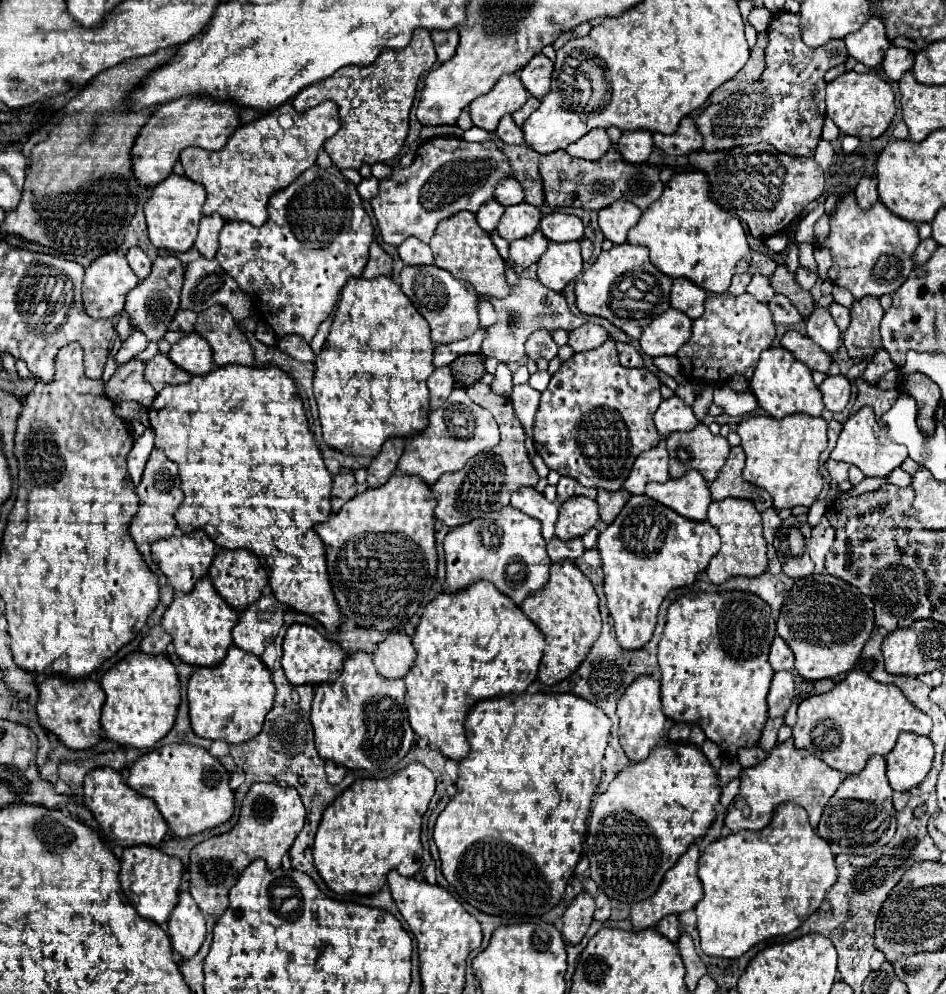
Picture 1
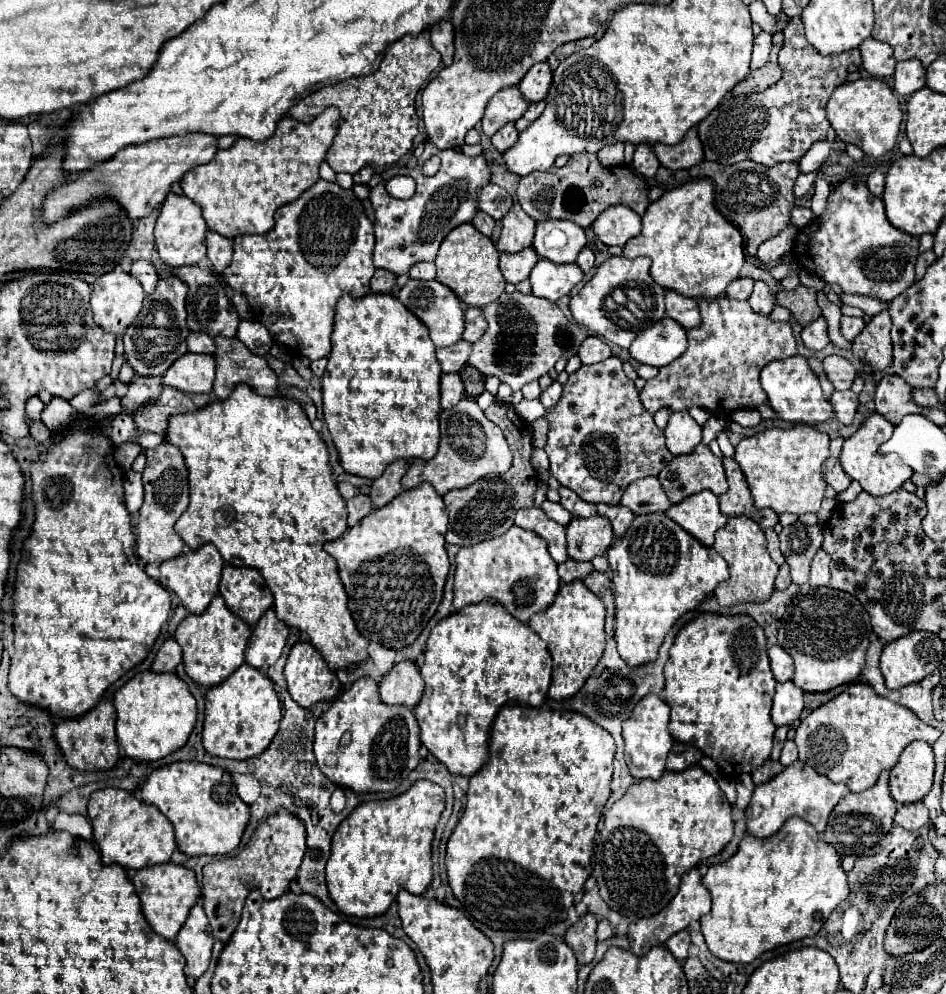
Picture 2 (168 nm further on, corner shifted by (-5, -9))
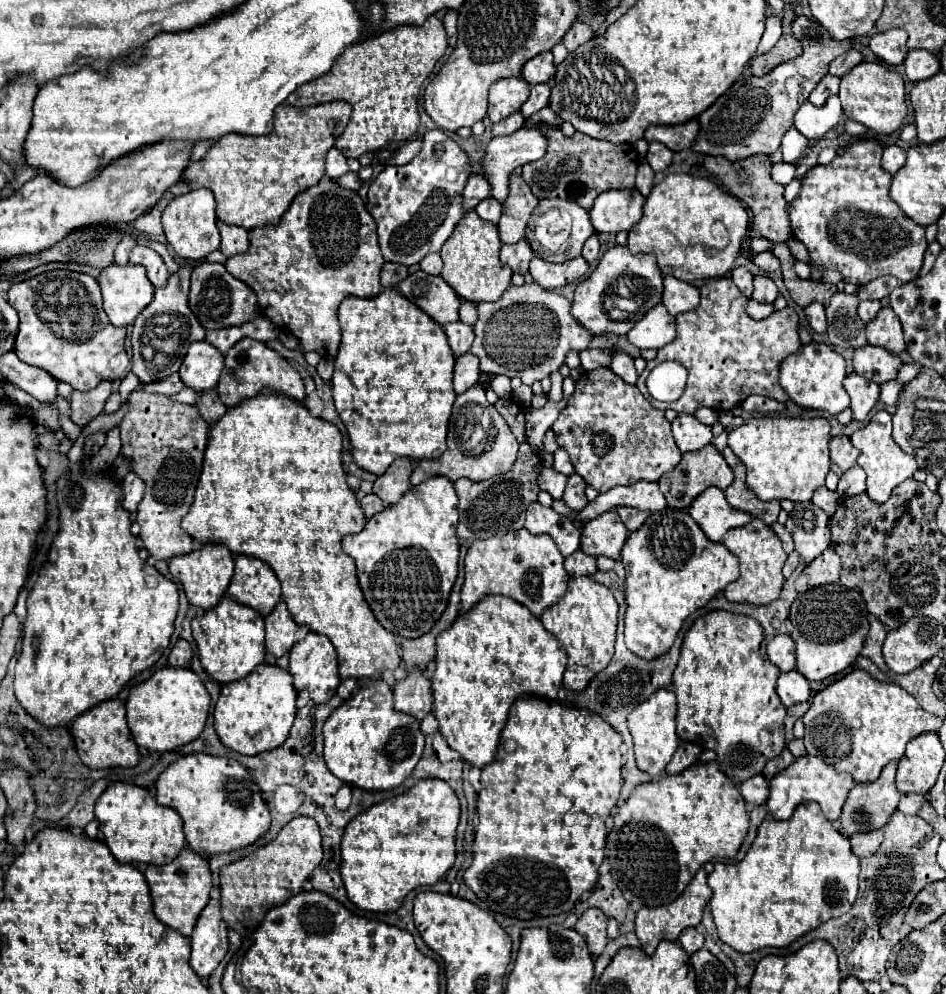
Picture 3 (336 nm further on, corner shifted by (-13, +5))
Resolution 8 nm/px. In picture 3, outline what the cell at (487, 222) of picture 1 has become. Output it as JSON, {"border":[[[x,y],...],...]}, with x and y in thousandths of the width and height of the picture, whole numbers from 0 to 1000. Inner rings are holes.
{"border":[[[513,199],[506,203],[506,207],[502,209],[502,213],[511,219],[511,221],[517,221],[521,225],[527,223],[530,219],[530,205],[523,201],[523,199]]]}

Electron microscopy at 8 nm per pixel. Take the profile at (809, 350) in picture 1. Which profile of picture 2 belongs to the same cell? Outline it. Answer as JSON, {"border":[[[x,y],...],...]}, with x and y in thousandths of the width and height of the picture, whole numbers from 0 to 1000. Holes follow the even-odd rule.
{"border":[[[874,358],[870,362],[870,368],[883,392],[897,392],[906,380],[906,368],[889,358]]]}

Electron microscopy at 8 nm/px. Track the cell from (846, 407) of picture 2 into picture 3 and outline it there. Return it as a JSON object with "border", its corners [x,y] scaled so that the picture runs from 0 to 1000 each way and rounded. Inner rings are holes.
{"border":[[[897,376],[891,384],[893,394],[900,400],[900,412],[904,423],[914,423],[919,412],[925,408],[929,402],[929,386],[908,378],[908,376]]]}

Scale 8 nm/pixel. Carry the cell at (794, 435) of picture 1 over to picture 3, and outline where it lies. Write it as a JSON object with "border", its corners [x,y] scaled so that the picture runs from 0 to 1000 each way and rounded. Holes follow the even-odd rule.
{"border":[[[798,421],[771,435],[771,451],[790,469],[790,489],[804,503],[857,503],[878,471],[874,421]]]}

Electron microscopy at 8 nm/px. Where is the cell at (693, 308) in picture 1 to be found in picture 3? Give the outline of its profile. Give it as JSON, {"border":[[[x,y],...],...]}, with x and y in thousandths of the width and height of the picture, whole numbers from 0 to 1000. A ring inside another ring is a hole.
{"border":[[[703,278],[701,286],[703,286],[701,306],[707,312],[707,316],[716,318],[726,312],[735,312],[735,308],[739,308],[739,290],[737,288],[709,280],[709,278]]]}

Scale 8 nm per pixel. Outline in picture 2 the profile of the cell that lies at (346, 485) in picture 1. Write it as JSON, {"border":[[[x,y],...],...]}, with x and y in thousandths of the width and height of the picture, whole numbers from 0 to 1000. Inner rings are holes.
{"border":[[[377,497],[367,505],[367,515],[369,515],[369,529],[375,529],[379,523],[384,523],[390,515],[394,513],[392,501],[386,497]]]}

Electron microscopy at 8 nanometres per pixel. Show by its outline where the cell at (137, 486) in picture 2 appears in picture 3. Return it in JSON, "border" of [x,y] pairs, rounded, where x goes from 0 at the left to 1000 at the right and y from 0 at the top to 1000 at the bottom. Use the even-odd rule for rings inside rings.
{"border":[[[136,475],[130,481],[130,511],[143,515],[149,501],[151,501],[151,483],[143,475]]]}

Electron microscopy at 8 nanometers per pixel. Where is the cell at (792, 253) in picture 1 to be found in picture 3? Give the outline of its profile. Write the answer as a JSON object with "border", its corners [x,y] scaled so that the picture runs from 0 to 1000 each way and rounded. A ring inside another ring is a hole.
{"border":[[[804,254],[804,256],[800,256],[796,260],[796,264],[809,274],[819,274],[819,272],[826,270],[826,264],[823,264],[823,260],[817,254]]]}

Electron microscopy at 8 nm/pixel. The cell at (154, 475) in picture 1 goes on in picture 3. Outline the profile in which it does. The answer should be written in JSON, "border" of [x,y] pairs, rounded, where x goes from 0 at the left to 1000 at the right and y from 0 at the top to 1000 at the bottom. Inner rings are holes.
{"border":[[[149,392],[138,394],[136,398],[136,414],[126,427],[128,431],[128,457],[141,463],[141,475],[149,479],[149,483],[155,487],[153,499],[145,511],[143,523],[147,525],[147,541],[151,549],[158,553],[158,557],[164,563],[179,563],[189,557],[198,557],[204,553],[204,541],[191,531],[191,523],[198,517],[200,509],[204,507],[206,491],[212,477],[215,467],[215,453],[219,447],[219,425],[210,419],[208,410],[202,406],[181,404],[170,396],[153,396]]]}

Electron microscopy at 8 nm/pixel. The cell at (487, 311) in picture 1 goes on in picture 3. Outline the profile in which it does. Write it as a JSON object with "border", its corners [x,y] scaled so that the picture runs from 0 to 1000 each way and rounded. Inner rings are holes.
{"border":[[[492,302],[492,304],[487,306],[487,310],[485,310],[485,322],[487,322],[489,326],[500,328],[500,326],[504,324],[504,306]]]}

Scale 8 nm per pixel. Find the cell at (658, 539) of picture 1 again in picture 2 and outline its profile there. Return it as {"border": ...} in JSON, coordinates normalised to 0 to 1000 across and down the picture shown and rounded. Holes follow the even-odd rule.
{"border":[[[701,515],[673,519],[663,539],[650,543],[642,561],[650,592],[652,654],[667,672],[692,666],[709,630],[724,616],[735,614],[747,598],[771,581],[768,565],[756,551],[743,549]]]}

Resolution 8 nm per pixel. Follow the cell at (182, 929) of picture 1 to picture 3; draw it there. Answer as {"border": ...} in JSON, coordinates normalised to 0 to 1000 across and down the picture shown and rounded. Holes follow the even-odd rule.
{"border":[[[223,903],[202,940],[202,974],[212,984],[221,982],[240,960],[240,954],[240,930],[232,920],[232,907]]]}

